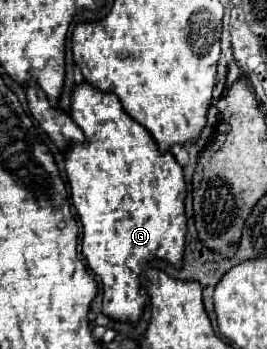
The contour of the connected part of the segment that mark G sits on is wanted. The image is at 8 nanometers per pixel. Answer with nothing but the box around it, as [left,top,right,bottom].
[65,83,187,323]

